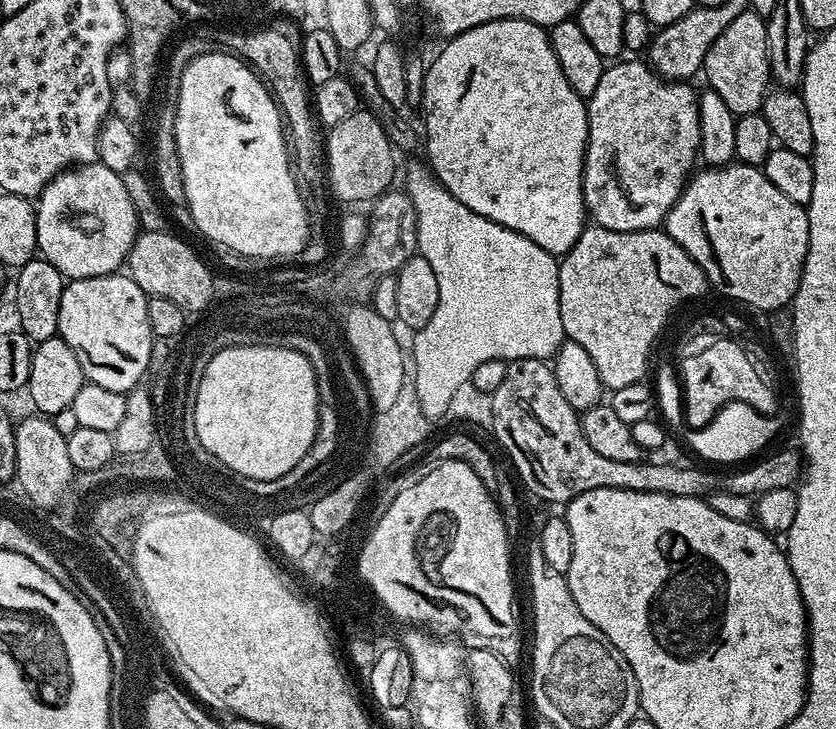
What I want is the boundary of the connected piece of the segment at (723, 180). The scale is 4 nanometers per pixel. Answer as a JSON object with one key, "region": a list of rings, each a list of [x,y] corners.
{"region":[[[733,162],[723,166],[704,166],[689,176],[684,193],[678,198],[662,225],[674,242],[678,242],[698,262],[709,285],[732,300],[741,300],[763,314],[784,310],[796,297],[810,242],[807,207],[790,202],[770,178],[755,164]]]}

